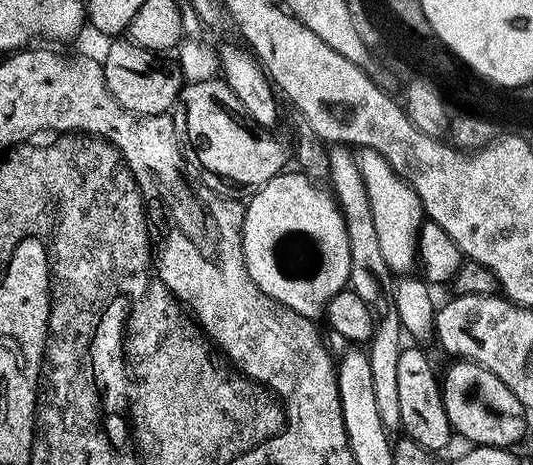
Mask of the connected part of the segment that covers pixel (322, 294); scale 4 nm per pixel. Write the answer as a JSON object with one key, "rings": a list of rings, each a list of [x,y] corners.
{"rings":[[[284,170],[279,175],[274,176],[269,182],[265,182],[254,193],[255,196],[251,201],[246,201],[245,211],[243,214],[243,257],[247,263],[249,274],[253,278],[253,282],[257,282],[257,286],[266,296],[273,298],[277,302],[281,302],[285,306],[289,306],[289,310],[293,310],[297,314],[308,318],[319,318],[324,315],[327,303],[341,291],[344,291],[349,284],[349,234],[345,234],[345,222],[343,215],[339,209],[339,205],[335,203],[335,197],[326,187],[320,186],[316,181],[304,175],[299,170]]]}

